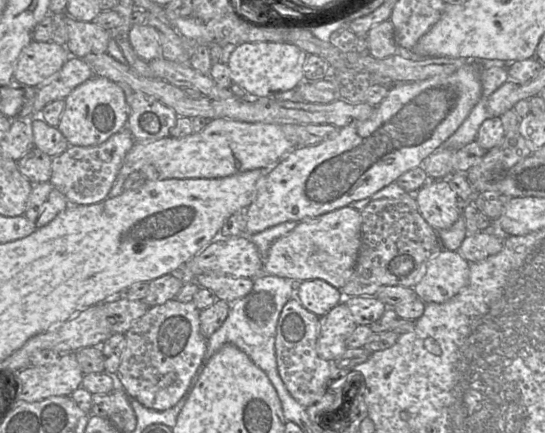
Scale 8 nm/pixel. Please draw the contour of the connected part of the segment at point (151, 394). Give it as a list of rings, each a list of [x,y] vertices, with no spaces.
[[[171,299],[162,305],[149,307],[124,334],[125,345],[117,376],[130,399],[137,400],[143,406],[156,411],[165,411],[181,399],[202,362],[206,351],[207,339],[200,331],[200,310],[191,302],[179,302]]]

